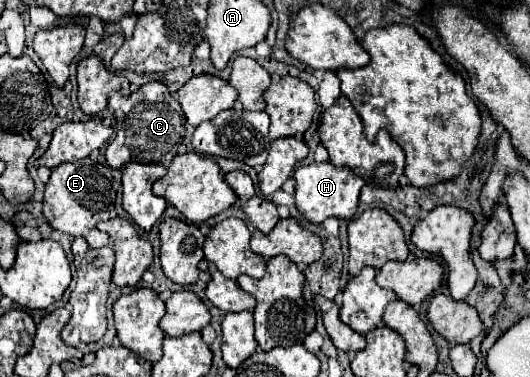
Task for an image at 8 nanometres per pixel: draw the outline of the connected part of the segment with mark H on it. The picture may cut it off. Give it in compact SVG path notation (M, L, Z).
M330 161L300 165L294 171L294 179L296 179L296 207L310 223L322 223L328 217L352 219L360 203L360 189L366 185L366 181L352 173L352 169L336 167Z

